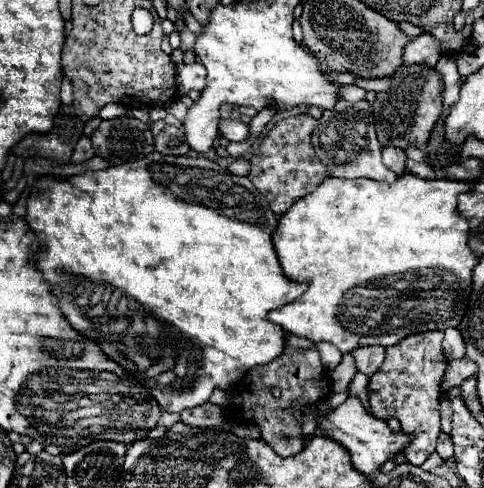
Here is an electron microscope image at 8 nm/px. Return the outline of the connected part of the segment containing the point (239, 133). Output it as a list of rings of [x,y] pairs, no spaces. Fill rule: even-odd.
[[[218,119],[218,129],[228,141],[244,141],[248,137],[248,127],[238,119]]]

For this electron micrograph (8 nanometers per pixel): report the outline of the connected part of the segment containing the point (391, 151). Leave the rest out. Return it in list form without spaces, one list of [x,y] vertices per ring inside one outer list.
[[[382,147],[382,159],[384,159],[386,167],[390,171],[394,171],[396,175],[402,175],[404,173],[404,163],[406,163],[408,157],[398,147]]]

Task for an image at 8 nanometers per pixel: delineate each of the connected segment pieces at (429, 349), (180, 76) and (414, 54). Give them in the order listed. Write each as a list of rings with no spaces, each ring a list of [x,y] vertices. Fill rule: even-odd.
[[[442,331],[416,333],[388,347],[382,367],[368,383],[372,413],[378,419],[396,417],[402,431],[412,435],[412,443],[406,447],[406,459],[412,465],[422,465],[434,453],[440,433],[440,383],[446,369],[442,337]]]
[[[200,63],[176,65],[176,87],[178,87],[178,95],[186,95],[192,89],[202,91],[206,87],[204,67]]]
[[[424,33],[420,37],[414,37],[406,49],[404,49],[404,65],[412,65],[412,63],[426,63],[430,67],[434,67],[440,59],[442,51],[440,51],[440,43]]]

